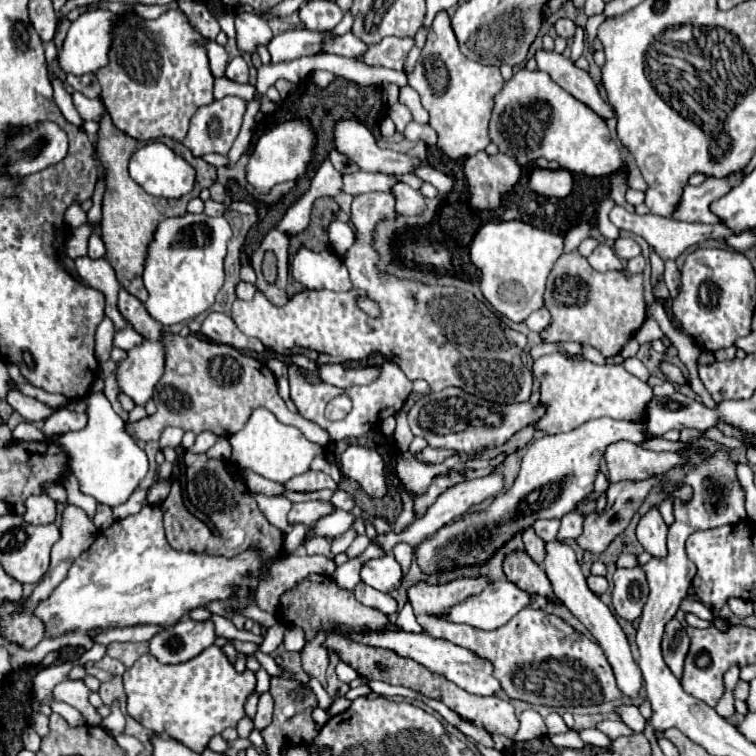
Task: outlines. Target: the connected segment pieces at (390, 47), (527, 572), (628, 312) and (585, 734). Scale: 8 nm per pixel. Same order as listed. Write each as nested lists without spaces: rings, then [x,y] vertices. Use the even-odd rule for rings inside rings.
[[[385,37],[377,45],[367,47],[367,51],[355,61],[371,65],[371,67],[387,67],[395,71],[403,71],[407,53],[415,45],[415,37]]]
[[[515,549],[507,553],[503,561],[503,571],[505,577],[513,581],[517,587],[521,587],[523,591],[553,597],[553,589],[551,583],[547,581],[545,571],[525,553],[525,549]]]
[[[573,251],[573,253],[561,255],[549,273],[547,289],[545,289],[545,309],[551,313],[551,321],[541,331],[543,341],[581,341],[581,343],[593,345],[605,357],[611,357],[623,349],[623,345],[635,335],[635,331],[645,321],[643,281],[641,277],[625,277],[621,271],[599,273],[591,269],[587,259],[583,259],[579,253]]]
[[[581,729],[581,731],[577,731],[577,735],[579,735],[585,743],[589,743],[589,745],[603,747],[603,749],[611,747],[611,739],[609,739],[607,735],[603,735],[601,731],[597,731],[597,729]]]

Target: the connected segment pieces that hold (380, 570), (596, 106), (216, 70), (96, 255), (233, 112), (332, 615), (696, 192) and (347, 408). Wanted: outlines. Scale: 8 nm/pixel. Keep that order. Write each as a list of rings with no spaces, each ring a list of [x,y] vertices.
[[[387,553],[377,559],[369,559],[361,567],[361,581],[371,585],[377,591],[391,591],[401,583],[401,567],[395,561],[393,553]]]
[[[539,49],[535,53],[535,59],[537,59],[537,67],[541,71],[549,73],[549,77],[559,87],[563,87],[567,93],[571,93],[575,99],[579,99],[581,103],[585,103],[587,107],[591,107],[603,119],[613,117],[611,105],[607,105],[601,99],[599,89],[597,89],[595,81],[593,81],[593,77],[587,71],[579,69],[571,59],[563,57],[561,53],[545,51],[545,49]]]
[[[205,43],[205,47],[207,47],[207,51],[209,51],[207,55],[209,55],[209,63],[211,63],[211,73],[213,73],[215,77],[221,77],[221,75],[225,73],[225,65],[227,65],[227,61],[229,61],[225,47],[221,47],[221,45],[217,45],[217,43]]]
[[[93,233],[89,237],[89,257],[91,259],[101,259],[101,257],[105,256],[105,253],[106,249],[101,237],[97,233]]]
[[[223,97],[209,105],[203,105],[191,119],[191,127],[183,145],[191,149],[195,157],[207,153],[229,153],[235,137],[239,135],[247,101],[241,97]]]
[[[309,575],[303,581],[299,581],[293,589],[285,591],[281,595],[277,615],[279,615],[279,621],[285,625],[291,625],[291,623],[299,625],[305,631],[307,639],[311,639],[319,631],[329,631],[335,625],[341,625],[343,629],[349,629],[349,631],[381,629],[381,627],[395,629],[395,625],[391,625],[383,613],[379,613],[377,609],[365,607],[363,603],[359,603],[355,599],[355,595],[351,591],[339,589],[335,585],[335,581],[325,575]]]
[[[731,173],[729,177],[723,177],[723,179],[707,177],[705,183],[701,183],[699,187],[687,185],[671,217],[675,221],[687,221],[687,223],[719,223],[719,217],[715,217],[709,211],[709,205],[711,201],[729,193],[729,189],[733,189],[739,183],[741,183],[739,173]]]
[[[340,395],[337,399],[333,399],[325,413],[327,413],[327,419],[343,419],[345,418],[352,409],[352,402],[346,395]]]

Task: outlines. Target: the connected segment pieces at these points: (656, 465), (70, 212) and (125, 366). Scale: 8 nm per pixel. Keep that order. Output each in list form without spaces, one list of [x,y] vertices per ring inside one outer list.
[[[629,441],[609,445],[605,451],[605,461],[611,483],[623,479],[643,479],[653,473],[667,473],[675,465],[685,465],[685,459],[677,453],[655,453]]]
[[[71,205],[65,213],[65,225],[75,229],[75,227],[81,227],[87,223],[87,213],[81,209],[81,205]]]
[[[145,341],[131,349],[115,373],[119,393],[131,397],[135,405],[145,405],[163,375],[163,361],[163,347],[159,341]]]

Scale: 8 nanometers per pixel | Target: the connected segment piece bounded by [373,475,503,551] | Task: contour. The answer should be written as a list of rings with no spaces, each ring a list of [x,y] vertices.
[[[487,475],[487,477],[481,477],[481,479],[467,481],[467,483],[457,483],[457,485],[449,487],[447,491],[443,491],[443,493],[437,497],[437,501],[435,501],[433,505],[429,505],[427,511],[425,511],[421,517],[415,517],[413,523],[411,523],[405,531],[399,531],[399,533],[397,533],[395,529],[391,529],[389,533],[377,533],[375,539],[373,539],[373,543],[375,543],[377,547],[381,547],[383,551],[393,551],[393,547],[395,547],[397,543],[407,543],[407,545],[411,545],[411,547],[417,547],[421,541],[425,541],[427,537],[435,535],[441,527],[445,527],[447,523],[451,523],[455,517],[463,515],[471,505],[475,505],[475,503],[479,503],[479,501],[483,501],[483,499],[487,499],[487,497],[499,493],[501,487],[503,487],[503,477],[501,477],[501,475]]]

